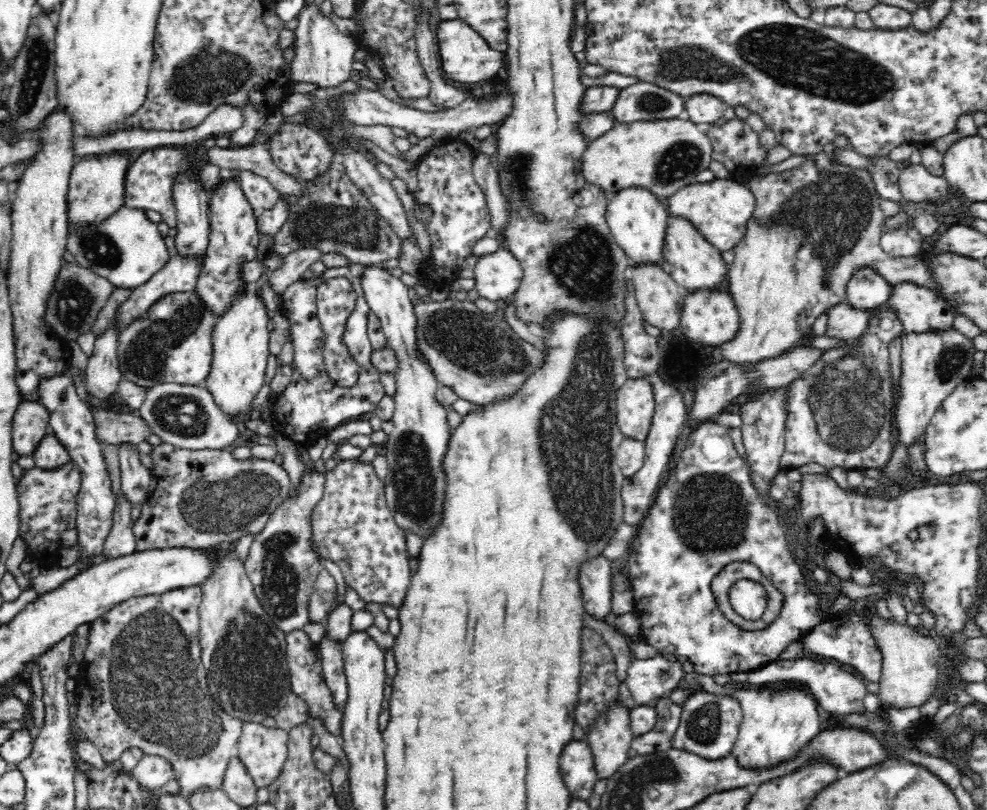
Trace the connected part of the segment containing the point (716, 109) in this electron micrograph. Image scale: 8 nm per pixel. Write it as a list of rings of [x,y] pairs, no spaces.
[[[696,94],[685,99],[684,107],[690,121],[703,127],[724,118],[724,111],[729,106],[721,98],[710,94]]]

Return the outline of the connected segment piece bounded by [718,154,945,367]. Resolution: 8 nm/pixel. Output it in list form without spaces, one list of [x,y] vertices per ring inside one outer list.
[[[814,154],[814,156],[807,156],[807,160],[799,166],[796,169],[788,170],[788,171],[783,171],[783,172],[772,172],[769,174],[766,174],[765,176],[761,177],[753,177],[746,183],[746,186],[750,189],[750,192],[754,195],[756,204],[755,204],[755,210],[754,213],[752,214],[752,217],[750,218],[750,221],[748,221],[748,225],[746,228],[746,232],[744,233],[744,236],[742,237],[742,240],[738,242],[736,246],[734,246],[733,251],[734,251],[734,259],[731,264],[728,265],[728,292],[730,293],[730,296],[732,299],[734,299],[734,304],[736,306],[736,309],[738,309],[738,316],[740,317],[740,328],[738,328],[738,332],[736,332],[734,336],[734,340],[730,340],[730,342],[724,342],[722,346],[718,346],[721,349],[722,356],[724,357],[724,360],[728,362],[732,362],[735,365],[756,365],[758,362],[766,362],[767,360],[770,360],[770,358],[778,358],[780,354],[786,354],[788,352],[788,349],[791,349],[792,347],[795,347],[798,342],[800,342],[800,338],[808,332],[808,329],[811,328],[812,324],[814,324],[814,321],[820,314],[828,313],[828,311],[834,306],[836,306],[838,303],[842,303],[843,301],[846,300],[846,289],[847,289],[847,284],[850,278],[854,276],[854,272],[858,270],[858,268],[871,268],[872,270],[875,270],[878,274],[882,275],[882,278],[888,282],[888,284],[891,284],[891,286],[894,286],[894,284],[898,284],[898,282],[913,282],[914,284],[918,284],[920,286],[924,286],[926,288],[934,290],[940,298],[944,299],[943,296],[941,296],[941,292],[939,290],[941,289],[941,286],[933,280],[933,270],[931,270],[931,266],[929,266],[929,261],[926,262],[924,259],[920,259],[919,257],[914,256],[890,256],[885,250],[882,250],[882,247],[880,246],[880,239],[881,239],[881,234],[883,233],[884,230],[884,222],[886,222],[886,218],[884,217],[884,214],[882,210],[880,209],[880,202],[881,198],[880,195],[876,192],[873,180],[872,180],[872,175],[870,175],[870,171],[866,170],[865,168],[861,169],[856,169],[853,167],[847,167],[847,166],[835,166],[833,168],[818,168],[818,154]]]

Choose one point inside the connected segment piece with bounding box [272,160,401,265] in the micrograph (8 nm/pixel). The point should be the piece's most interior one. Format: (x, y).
(332, 214)

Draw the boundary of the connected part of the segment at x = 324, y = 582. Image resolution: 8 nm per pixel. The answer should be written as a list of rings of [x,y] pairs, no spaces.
[[[322,570],[314,584],[308,604],[310,623],[325,623],[329,612],[341,601],[337,588],[334,577],[328,573],[328,570]]]

